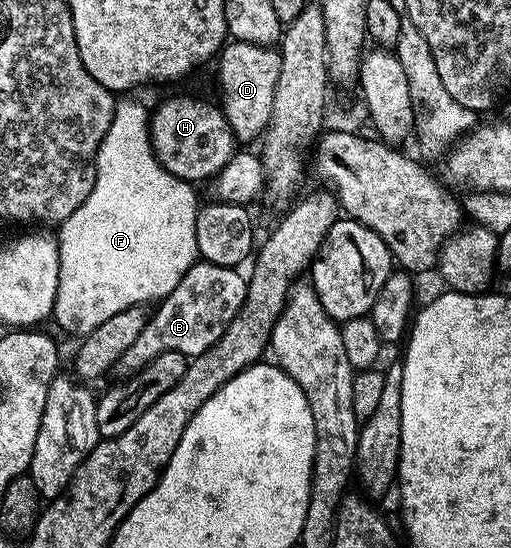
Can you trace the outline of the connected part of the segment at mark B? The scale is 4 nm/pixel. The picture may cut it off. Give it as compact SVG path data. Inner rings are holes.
M206 262L193 265L174 290L158 301L156 308L159 309L150 313L150 320L136 342L121 356L117 365L120 377L136 376L153 358L166 352L179 352L190 358L216 344L241 310L247 293L247 280L239 271L238 267L226 268Z

